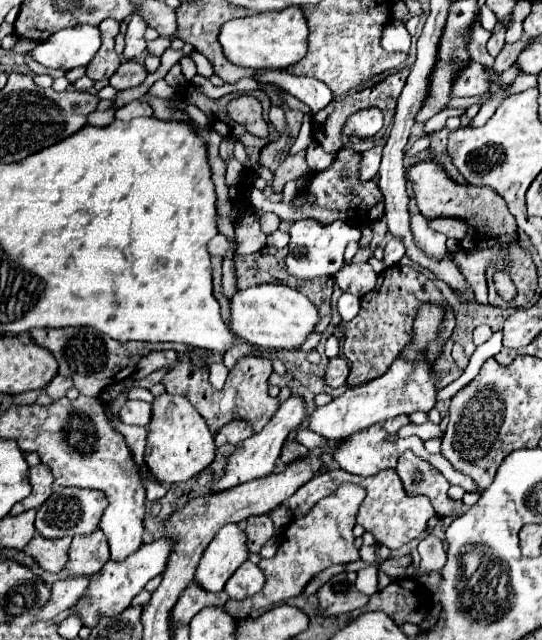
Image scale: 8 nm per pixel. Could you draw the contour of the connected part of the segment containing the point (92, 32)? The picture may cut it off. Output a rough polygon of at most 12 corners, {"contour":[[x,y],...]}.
{"contour":[[99,28],[59,30],[29,56],[47,68],[87,66]]}

